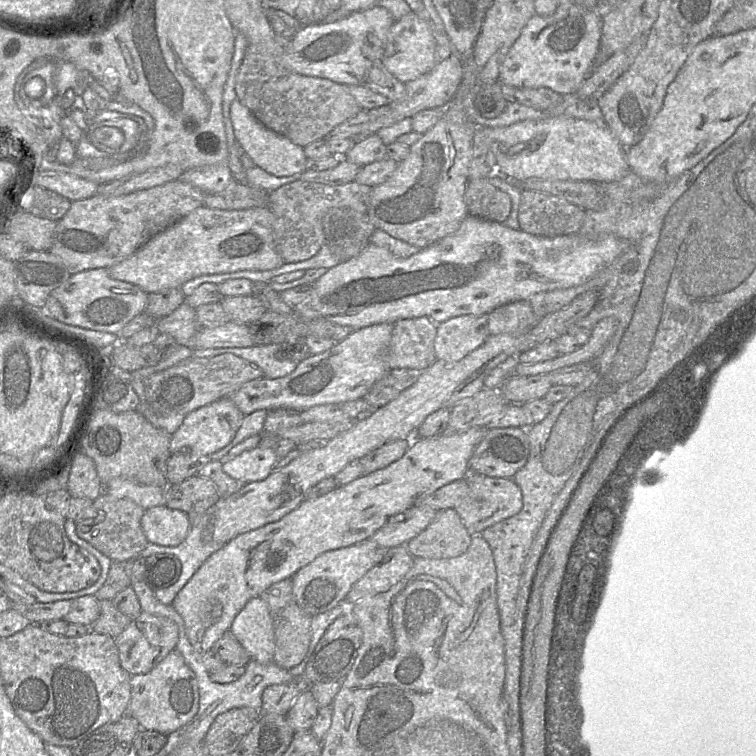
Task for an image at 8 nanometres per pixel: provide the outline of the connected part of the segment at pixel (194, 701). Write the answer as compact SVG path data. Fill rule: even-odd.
M176 649L148 673L131 676L130 686L127 713L137 720L143 730L168 735L187 724L198 712L199 691L195 673Z

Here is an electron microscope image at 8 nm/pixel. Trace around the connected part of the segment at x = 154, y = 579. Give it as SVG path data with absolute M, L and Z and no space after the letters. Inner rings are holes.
M153 554L146 558L144 581L157 591L174 584L181 574L181 563L172 554Z

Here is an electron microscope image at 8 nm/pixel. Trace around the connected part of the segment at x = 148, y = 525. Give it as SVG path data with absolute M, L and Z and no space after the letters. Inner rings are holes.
M166 505L146 509L141 526L150 543L162 546L178 546L190 530L189 515Z

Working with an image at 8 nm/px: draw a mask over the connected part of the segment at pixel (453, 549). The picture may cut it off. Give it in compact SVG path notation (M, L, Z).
M455 509L438 511L433 521L405 546L415 558L450 559L461 556L472 535Z

